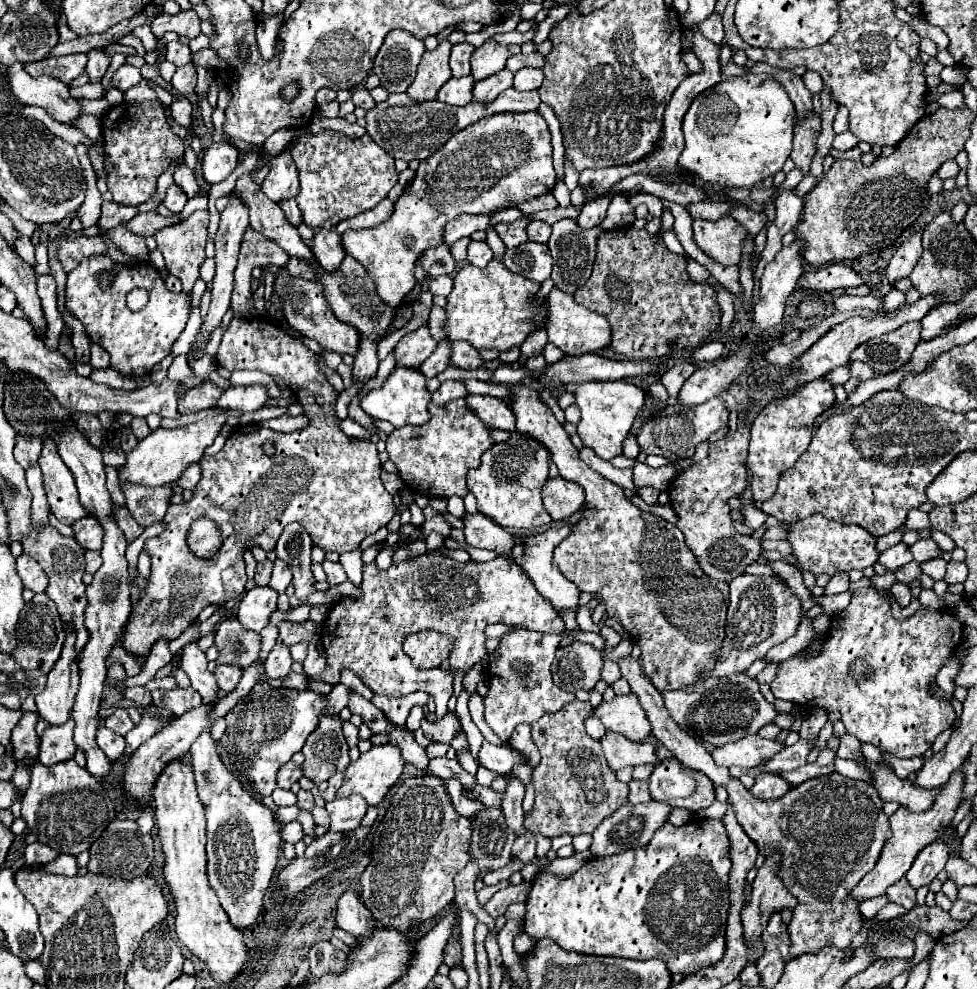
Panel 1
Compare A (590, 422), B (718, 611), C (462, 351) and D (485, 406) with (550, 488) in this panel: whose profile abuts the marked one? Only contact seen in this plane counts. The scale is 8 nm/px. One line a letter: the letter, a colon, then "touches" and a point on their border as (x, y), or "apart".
A: apart
B: touches (578, 485)
C: apart
D: apart

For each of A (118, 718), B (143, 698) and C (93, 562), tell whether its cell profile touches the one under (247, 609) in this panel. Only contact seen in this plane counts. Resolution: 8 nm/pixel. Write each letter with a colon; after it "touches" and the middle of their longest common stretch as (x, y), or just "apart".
A: apart
B: apart
C: apart

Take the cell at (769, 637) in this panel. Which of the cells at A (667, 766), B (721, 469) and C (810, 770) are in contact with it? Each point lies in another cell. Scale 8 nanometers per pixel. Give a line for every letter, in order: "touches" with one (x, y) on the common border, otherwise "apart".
A: apart
B: touches (737, 577)
C: apart

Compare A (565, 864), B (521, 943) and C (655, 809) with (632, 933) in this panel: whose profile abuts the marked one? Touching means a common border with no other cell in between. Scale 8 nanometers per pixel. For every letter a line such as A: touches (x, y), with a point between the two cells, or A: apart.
A: touches (567, 875)
B: touches (530, 937)
C: touches (631, 847)

